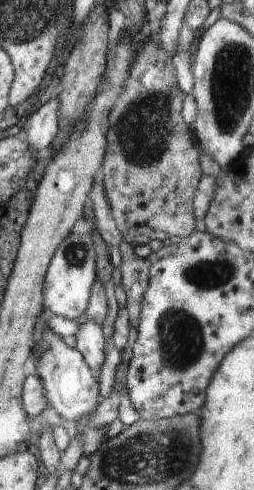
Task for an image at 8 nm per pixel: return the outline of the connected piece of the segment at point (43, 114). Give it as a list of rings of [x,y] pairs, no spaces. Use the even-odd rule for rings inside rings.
[[[57,97],[49,99],[33,116],[21,132],[23,140],[38,153],[53,144],[56,134],[60,132],[60,102]]]

